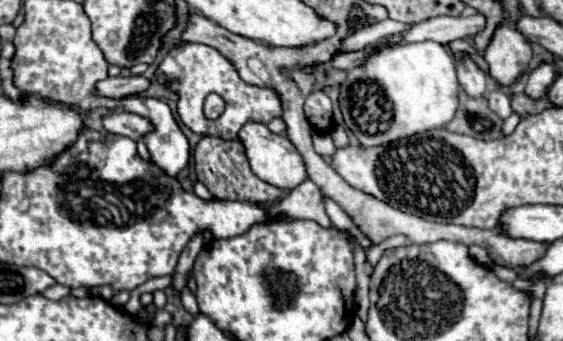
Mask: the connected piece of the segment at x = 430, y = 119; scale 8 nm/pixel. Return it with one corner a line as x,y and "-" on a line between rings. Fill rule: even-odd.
398,43
384,47
368,63
348,71
340,87
340,111
358,141
364,147
376,147
430,129
442,129
454,119
458,91
454,59
440,43

